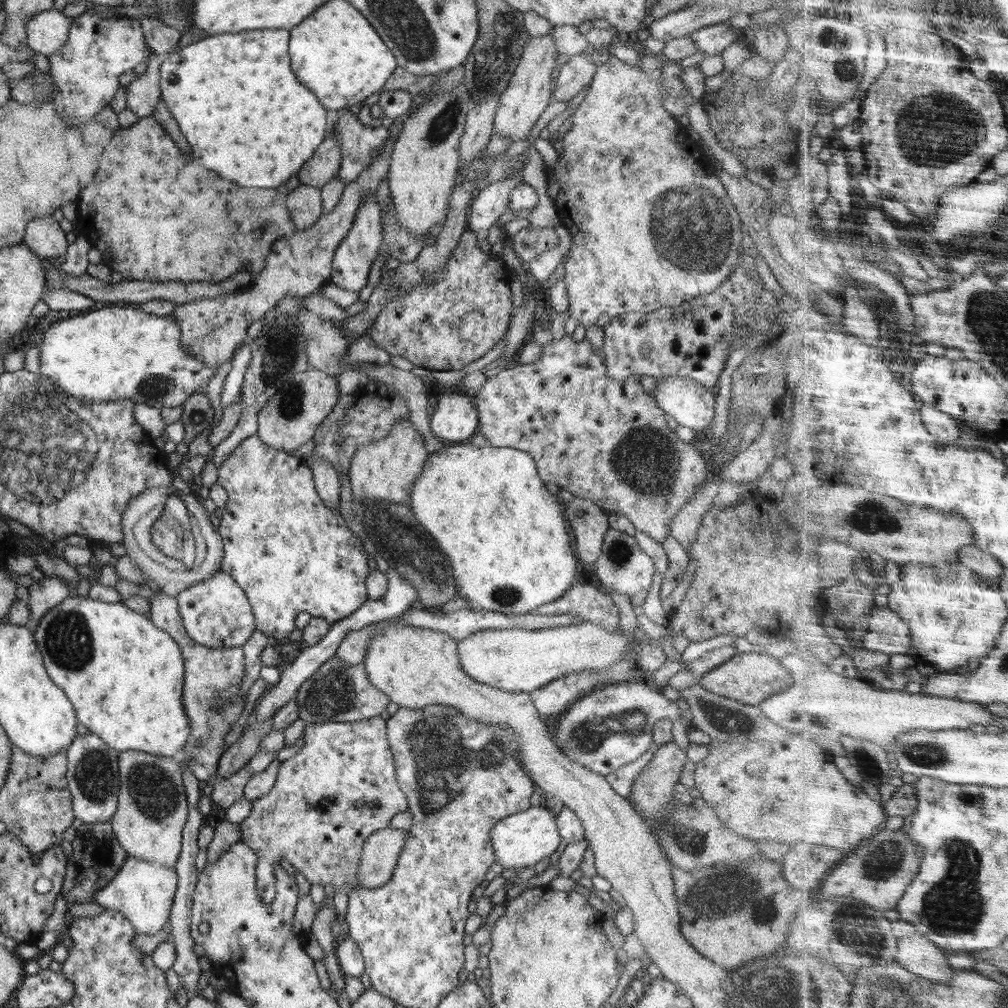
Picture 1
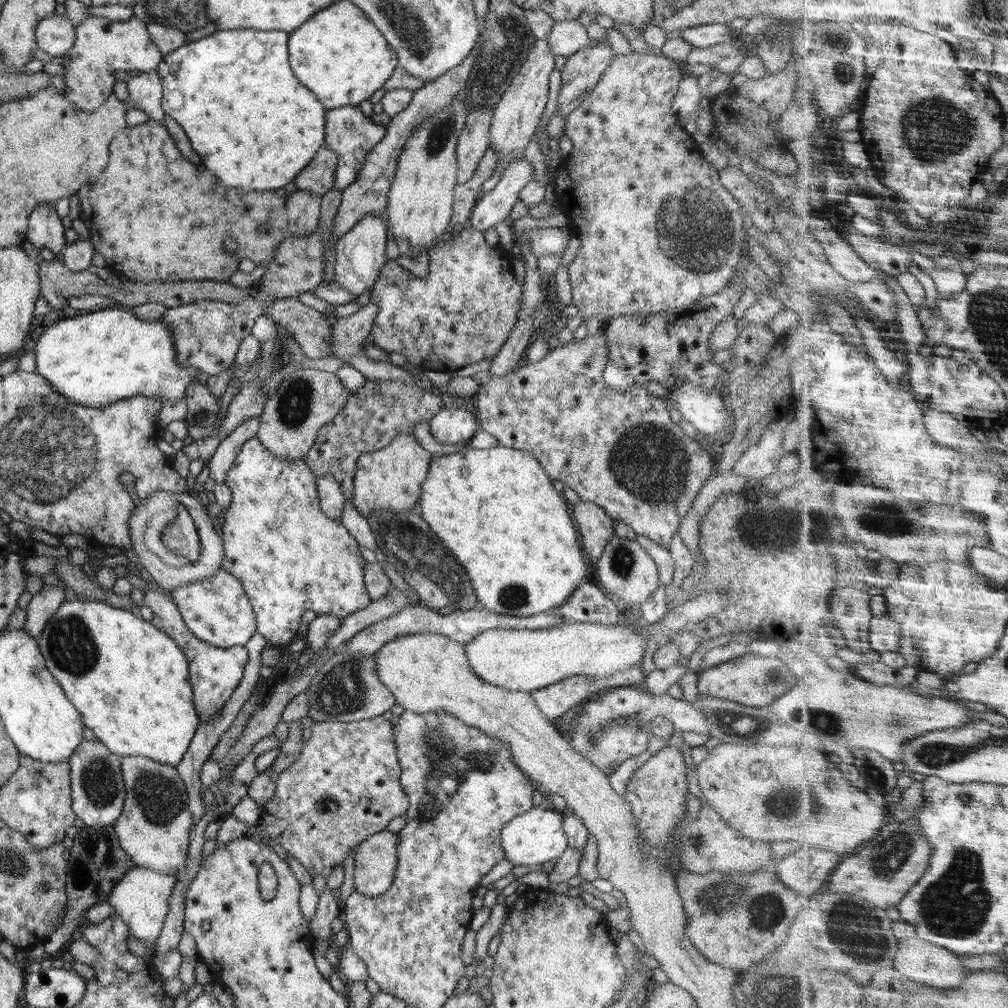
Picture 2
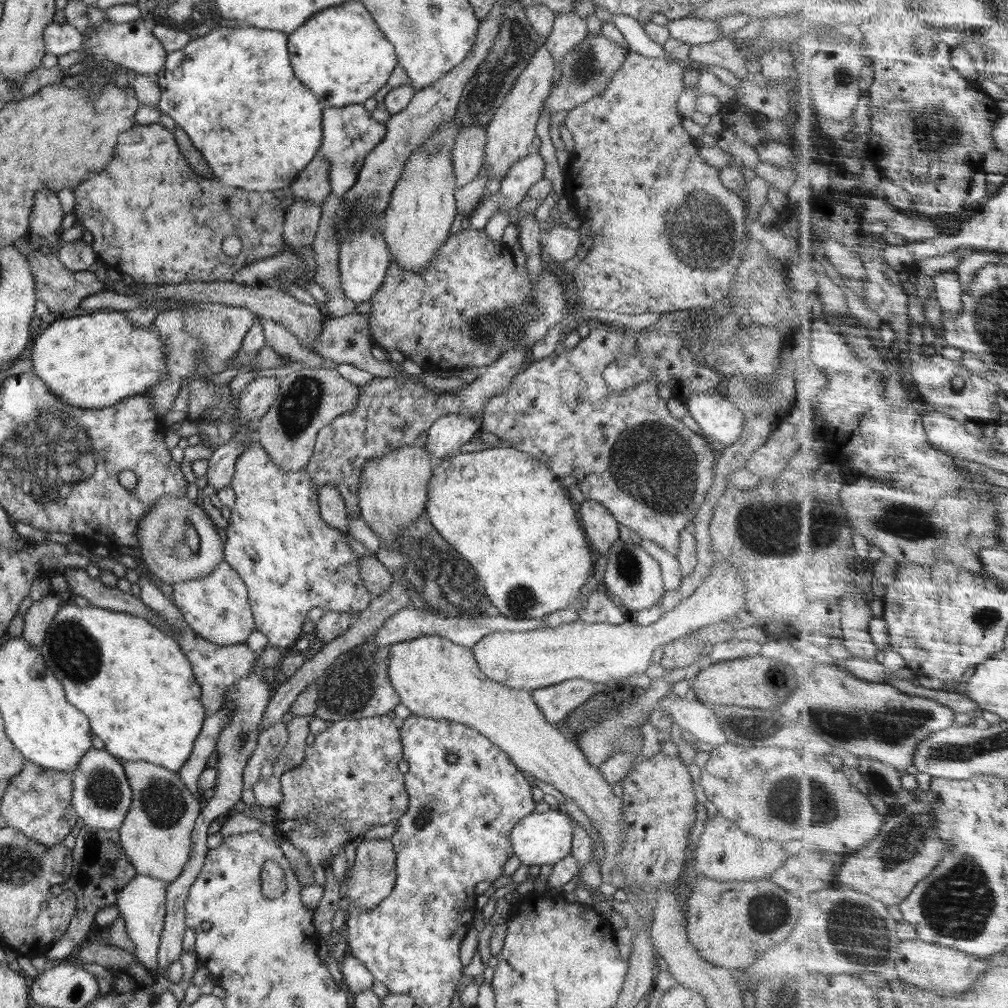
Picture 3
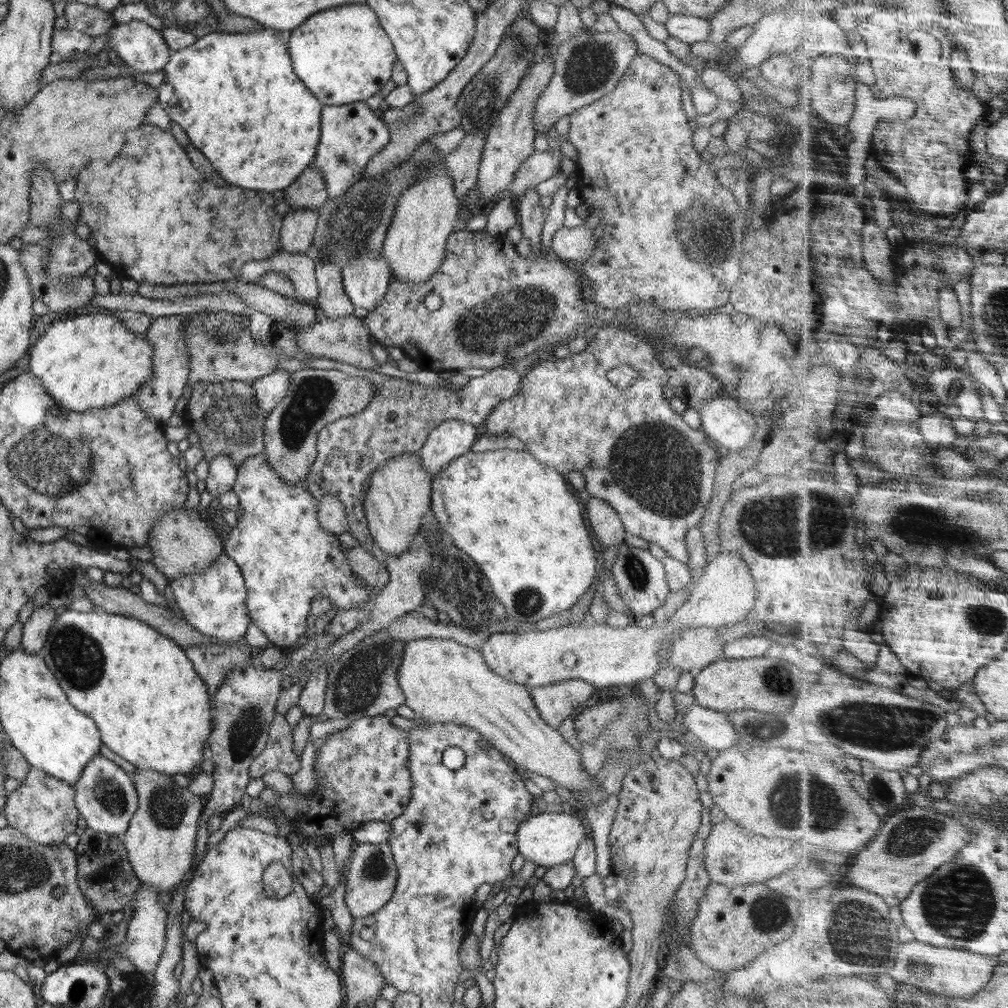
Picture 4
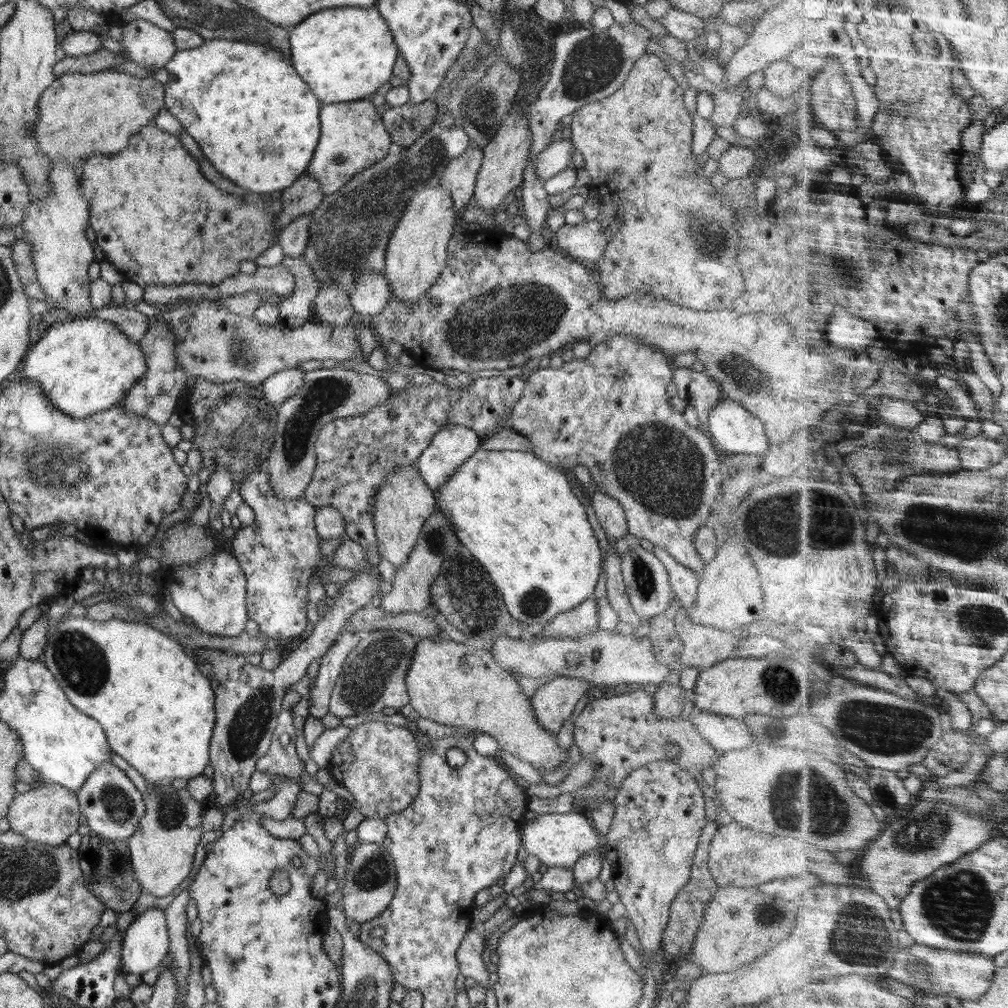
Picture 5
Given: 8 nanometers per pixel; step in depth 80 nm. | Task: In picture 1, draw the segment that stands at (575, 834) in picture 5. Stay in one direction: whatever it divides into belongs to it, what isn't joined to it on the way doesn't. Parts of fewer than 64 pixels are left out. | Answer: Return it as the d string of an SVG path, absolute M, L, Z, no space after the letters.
M531 806L518 814L510 815L494 824L490 831L490 841L493 846L495 862L499 862L503 868L523 870L525 867L533 867L542 860L549 858L556 852L562 840L558 832L556 817L547 807Z

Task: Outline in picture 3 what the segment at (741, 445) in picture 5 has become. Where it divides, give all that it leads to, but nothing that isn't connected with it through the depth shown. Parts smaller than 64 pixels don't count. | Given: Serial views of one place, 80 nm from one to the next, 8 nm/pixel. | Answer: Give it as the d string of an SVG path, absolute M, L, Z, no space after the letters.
M694 393L683 400L688 413L698 423L699 433L716 446L738 442L743 433L744 413L720 394Z

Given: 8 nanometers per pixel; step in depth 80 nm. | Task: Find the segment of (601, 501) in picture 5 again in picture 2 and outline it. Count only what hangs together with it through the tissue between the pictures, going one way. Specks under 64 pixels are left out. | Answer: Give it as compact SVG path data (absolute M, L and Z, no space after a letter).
M580 501L570 505L571 516L580 534L584 557L598 560L604 554L606 544L615 535L614 520L598 505Z

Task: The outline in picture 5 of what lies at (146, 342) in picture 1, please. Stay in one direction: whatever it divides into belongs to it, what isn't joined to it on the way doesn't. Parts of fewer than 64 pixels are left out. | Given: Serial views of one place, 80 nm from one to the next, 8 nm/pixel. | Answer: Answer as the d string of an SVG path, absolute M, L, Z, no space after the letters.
M94 315L53 322L44 337L25 355L23 376L37 382L56 409L77 419L89 417L120 404L133 384L146 374L147 369L139 343L130 340L113 322Z

